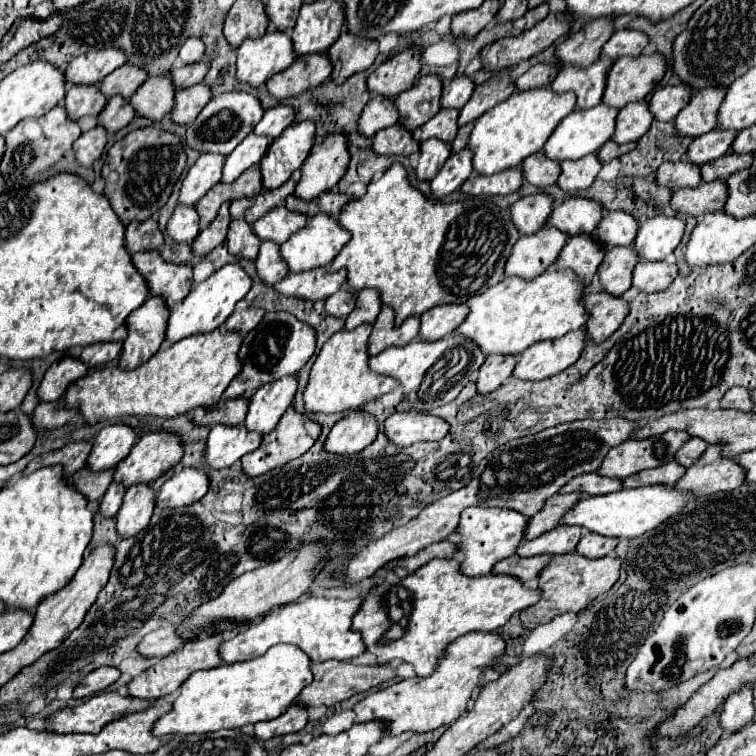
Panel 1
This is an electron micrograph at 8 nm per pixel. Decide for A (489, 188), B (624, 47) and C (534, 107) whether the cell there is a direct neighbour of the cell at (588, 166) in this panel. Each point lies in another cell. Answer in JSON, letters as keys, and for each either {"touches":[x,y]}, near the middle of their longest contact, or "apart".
{"A":"apart","B":"apart","C":"apart"}

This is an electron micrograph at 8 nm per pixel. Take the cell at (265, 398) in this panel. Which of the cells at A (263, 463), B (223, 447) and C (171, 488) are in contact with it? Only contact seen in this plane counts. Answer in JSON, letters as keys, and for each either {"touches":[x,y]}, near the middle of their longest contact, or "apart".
{"A":{"touches":[277,421]},"B":{"touches":[251,431]},"C":"apart"}

